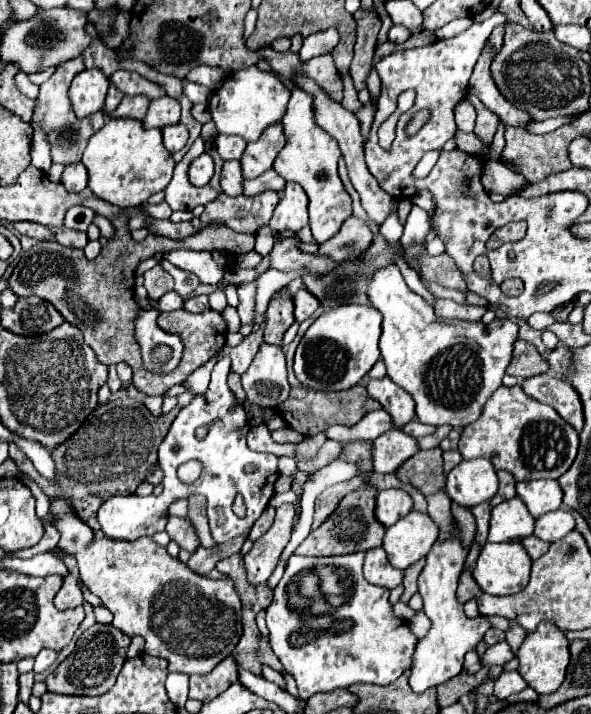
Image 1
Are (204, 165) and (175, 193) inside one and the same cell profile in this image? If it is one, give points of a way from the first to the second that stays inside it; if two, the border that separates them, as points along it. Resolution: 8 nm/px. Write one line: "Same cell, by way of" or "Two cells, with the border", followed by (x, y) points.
Two cells, with the border (205, 153), (202, 153), (202, 155), (190, 163), (188, 179), (190, 183), (198, 187), (209, 184)

